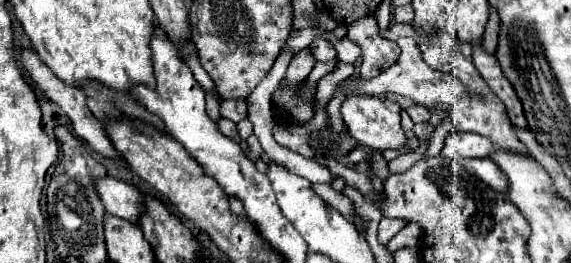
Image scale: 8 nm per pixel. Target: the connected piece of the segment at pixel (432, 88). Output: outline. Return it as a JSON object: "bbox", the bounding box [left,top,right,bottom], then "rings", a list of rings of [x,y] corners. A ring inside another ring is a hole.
{"bbox":[336,39,448,128],"rings":[[[400,39],[398,41],[402,53],[398,57],[398,61],[386,69],[384,73],[380,73],[378,77],[374,79],[356,79],[356,77],[348,77],[344,81],[338,83],[336,91],[342,91],[344,97],[348,95],[368,95],[368,97],[378,97],[382,93],[398,93],[398,95],[404,95],[420,105],[426,105],[431,111],[431,117],[429,123],[435,128],[440,125],[440,120],[443,119],[441,115],[442,109],[448,108],[448,73],[440,73],[440,71],[434,71],[430,69],[422,57],[420,57],[420,49],[416,47],[416,43],[412,39]]]}

